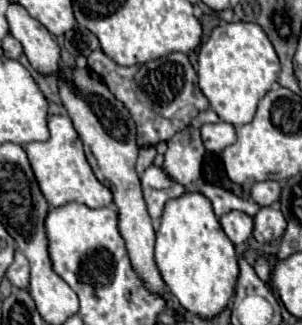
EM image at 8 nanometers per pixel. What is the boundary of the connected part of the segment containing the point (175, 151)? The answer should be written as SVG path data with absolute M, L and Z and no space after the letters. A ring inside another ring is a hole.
M186 126L178 130L168 140L168 150L164 154L164 170L180 184L192 186L200 178L204 144L200 140L200 128Z

